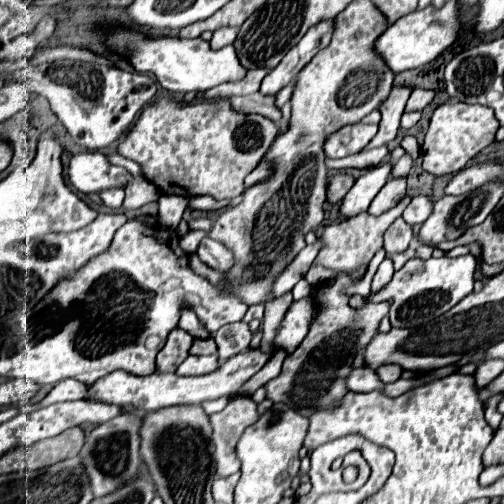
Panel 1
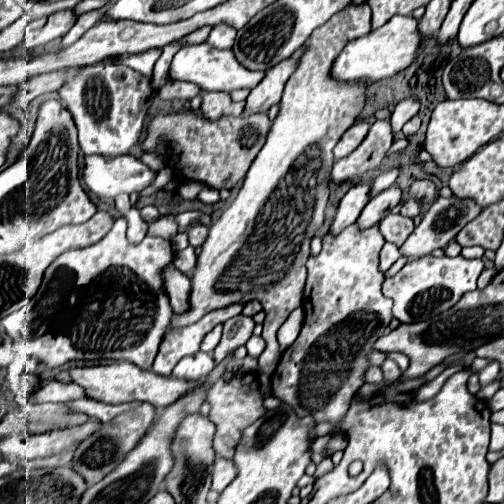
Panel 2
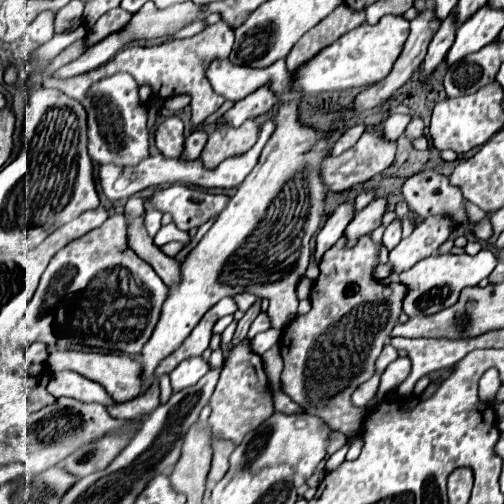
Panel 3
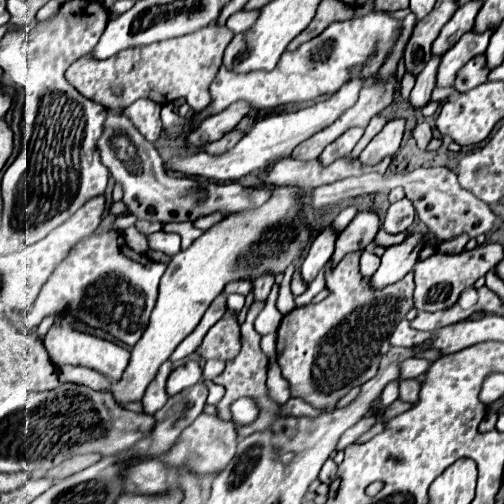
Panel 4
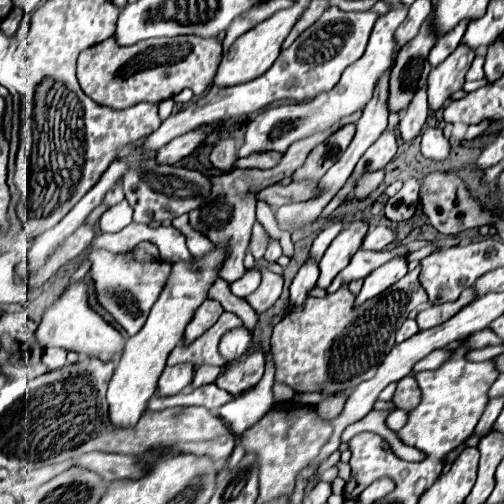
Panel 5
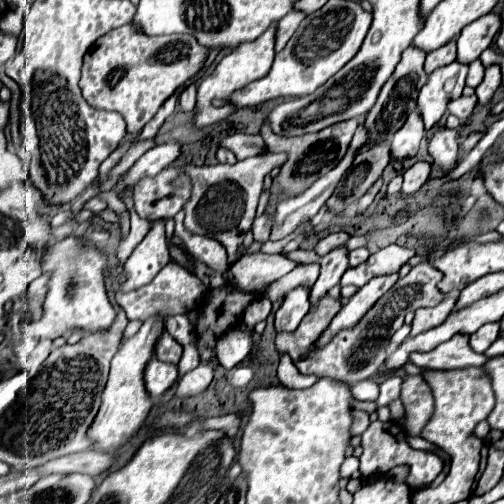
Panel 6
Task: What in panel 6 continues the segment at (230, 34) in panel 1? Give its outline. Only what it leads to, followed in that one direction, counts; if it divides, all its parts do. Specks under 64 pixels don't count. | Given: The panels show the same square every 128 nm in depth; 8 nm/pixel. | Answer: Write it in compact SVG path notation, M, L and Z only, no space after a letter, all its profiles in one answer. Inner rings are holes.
M124 24L96 40L84 56L80 88L84 100L96 110L112 110L124 116L126 130L138 134L146 122L154 118L160 106L170 98L178 86L186 84L194 76L208 50L196 42L190 34L148 36L134 24Z

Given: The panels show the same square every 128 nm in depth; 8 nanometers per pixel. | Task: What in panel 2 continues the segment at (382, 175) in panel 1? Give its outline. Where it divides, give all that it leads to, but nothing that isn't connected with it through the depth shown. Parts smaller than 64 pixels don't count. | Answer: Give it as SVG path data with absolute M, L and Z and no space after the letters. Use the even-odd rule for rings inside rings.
M360 182L356 186L352 186L346 196L340 200L340 206L338 206L338 212L336 212L336 218L330 226L330 232L342 232L346 226L354 224L356 218L360 216L362 208L368 204L368 192L370 192L370 182Z

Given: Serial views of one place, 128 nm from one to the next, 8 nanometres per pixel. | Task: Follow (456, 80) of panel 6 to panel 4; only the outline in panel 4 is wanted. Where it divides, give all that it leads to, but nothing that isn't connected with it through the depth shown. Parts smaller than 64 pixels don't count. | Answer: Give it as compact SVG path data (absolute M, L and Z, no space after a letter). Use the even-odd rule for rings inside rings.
M492 30L484 32L484 34L476 34L476 32L466 32L440 60L438 66L438 76L436 76L436 86L446 88L452 86L456 80L458 70L476 54L484 54L488 40L492 36Z

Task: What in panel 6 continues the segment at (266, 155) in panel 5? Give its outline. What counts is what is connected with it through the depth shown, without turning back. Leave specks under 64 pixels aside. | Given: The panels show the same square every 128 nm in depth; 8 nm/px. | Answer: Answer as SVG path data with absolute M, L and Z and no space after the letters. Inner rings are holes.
M232 134L232 136L226 136L220 142L220 146L232 150L238 160L244 160L244 158L250 158L250 156L258 156L262 152L264 140L262 140L260 134L256 134L256 136L252 136L252 134Z

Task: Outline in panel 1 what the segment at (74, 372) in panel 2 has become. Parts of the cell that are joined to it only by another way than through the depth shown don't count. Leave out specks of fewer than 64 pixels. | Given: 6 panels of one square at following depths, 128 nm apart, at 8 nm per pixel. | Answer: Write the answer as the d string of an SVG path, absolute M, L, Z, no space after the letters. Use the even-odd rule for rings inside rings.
M246 350L240 352L236 356L232 356L224 366L220 366L218 370L214 370L212 374L204 374L204 376L176 376L176 374L148 374L148 376L134 376L126 370L114 370L102 378L98 378L94 384L88 386L88 398L98 400L98 402L108 402L108 404L120 404L120 406L134 406L142 412L152 412L152 410L160 410L166 406L176 406L176 404L202 404L204 400L214 400L220 396L228 396L228 394L236 394L242 384L252 378L268 360L270 356L264 354L262 350Z

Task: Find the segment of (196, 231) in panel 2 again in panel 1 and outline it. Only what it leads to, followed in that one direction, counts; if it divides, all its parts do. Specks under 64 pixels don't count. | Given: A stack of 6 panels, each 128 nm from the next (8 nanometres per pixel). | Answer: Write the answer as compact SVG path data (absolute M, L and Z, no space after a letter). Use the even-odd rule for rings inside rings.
M204 238L198 246L198 256L200 260L204 260L206 264L210 264L212 268L224 272L234 264L232 252L228 252L228 248L224 248L224 244L212 240L212 238Z

